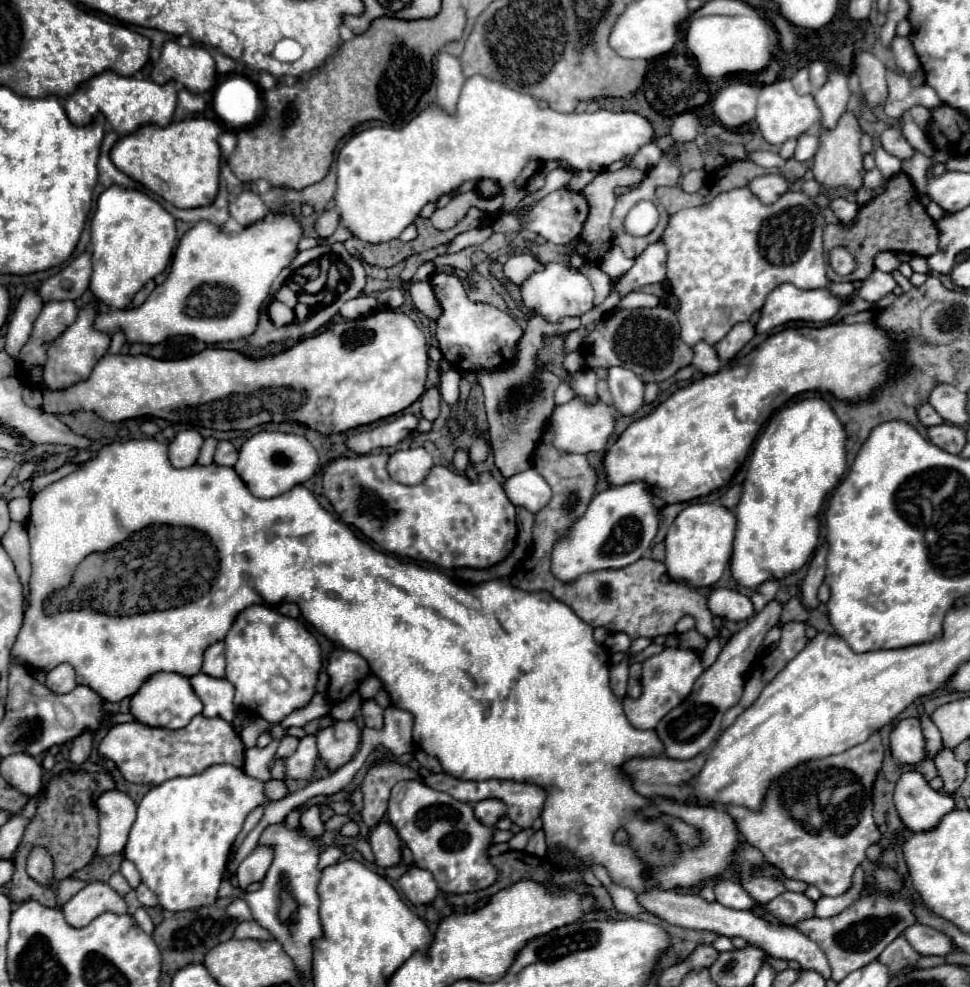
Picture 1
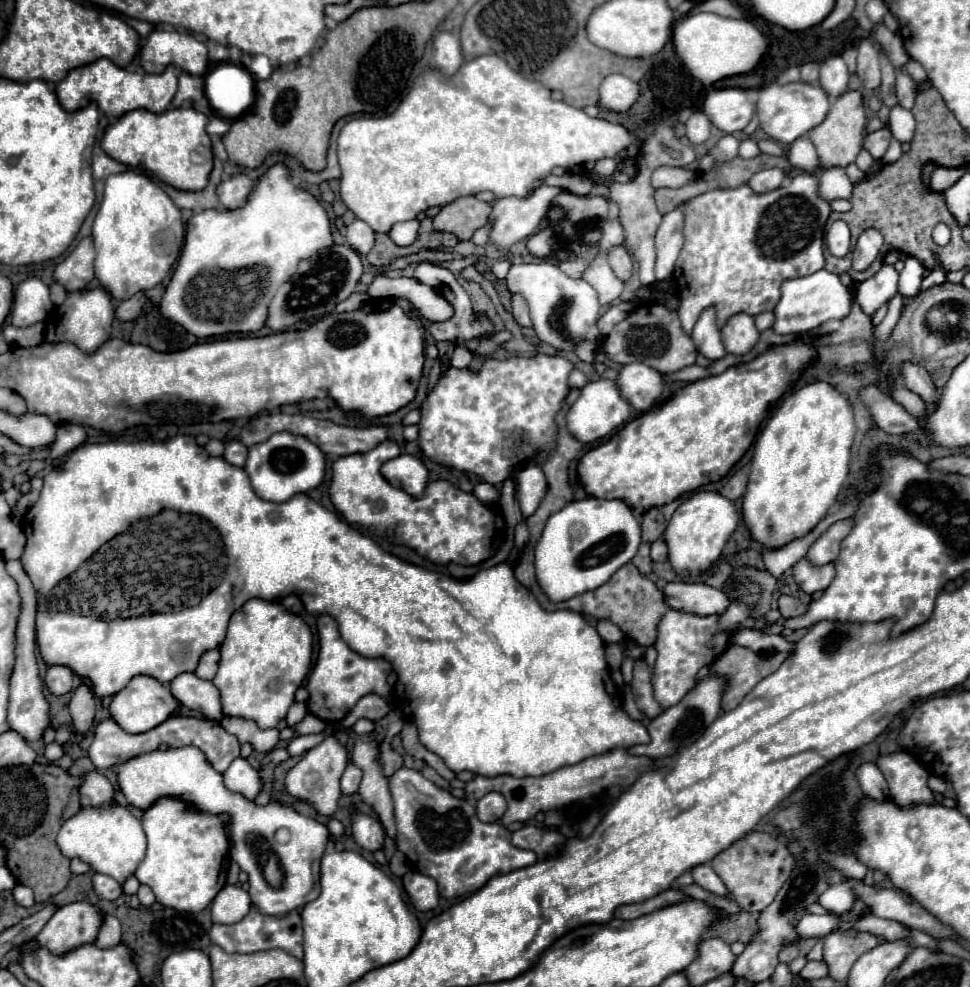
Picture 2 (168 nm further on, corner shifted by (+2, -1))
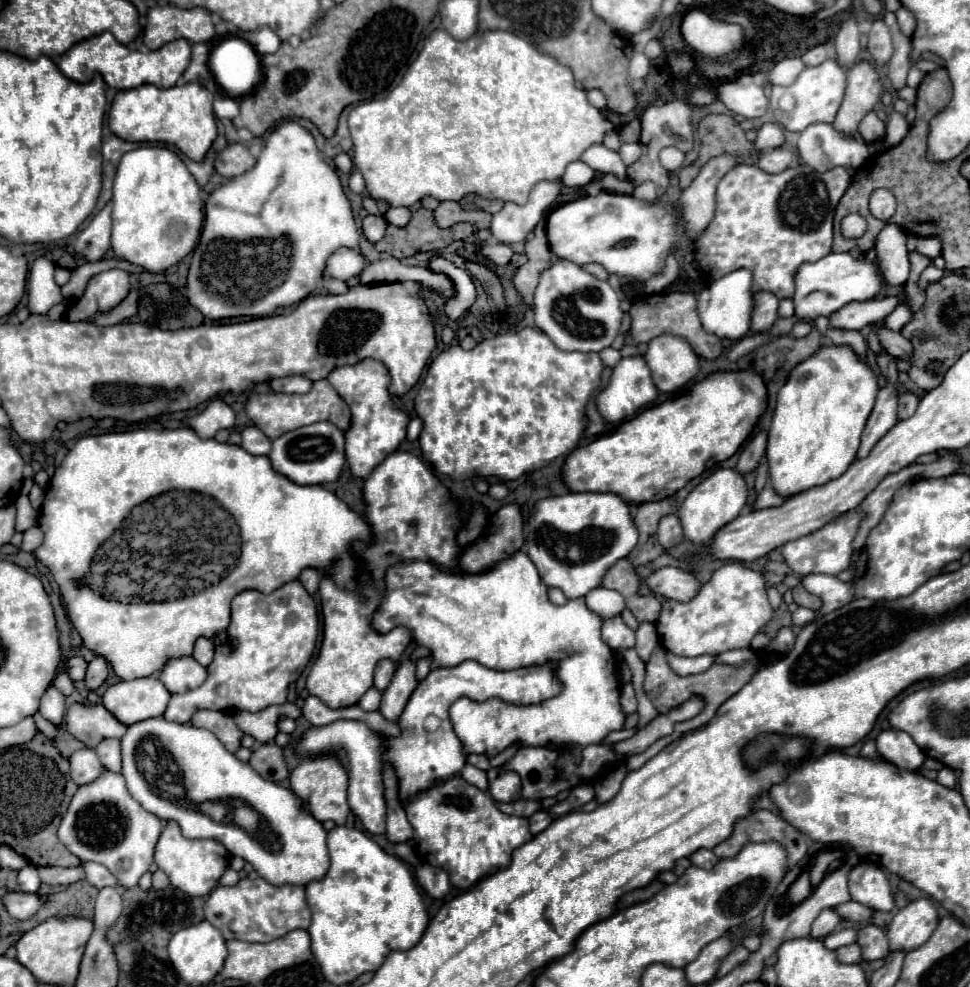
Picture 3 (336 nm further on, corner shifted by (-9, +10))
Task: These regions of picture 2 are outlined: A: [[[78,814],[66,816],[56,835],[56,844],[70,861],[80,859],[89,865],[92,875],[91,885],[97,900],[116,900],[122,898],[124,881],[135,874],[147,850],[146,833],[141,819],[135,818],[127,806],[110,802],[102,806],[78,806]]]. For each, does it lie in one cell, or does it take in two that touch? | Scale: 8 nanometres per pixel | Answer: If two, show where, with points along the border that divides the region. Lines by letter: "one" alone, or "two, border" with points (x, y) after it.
A: two, border (95, 873), (110, 875), (121, 885)

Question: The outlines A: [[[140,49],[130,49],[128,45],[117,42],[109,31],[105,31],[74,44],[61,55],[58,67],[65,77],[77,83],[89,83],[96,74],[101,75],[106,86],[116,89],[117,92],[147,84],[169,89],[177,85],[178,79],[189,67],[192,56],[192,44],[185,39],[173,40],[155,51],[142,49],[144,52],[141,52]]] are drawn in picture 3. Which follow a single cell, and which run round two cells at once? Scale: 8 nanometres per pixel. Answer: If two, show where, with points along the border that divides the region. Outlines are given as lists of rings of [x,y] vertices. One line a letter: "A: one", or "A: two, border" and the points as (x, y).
A: one

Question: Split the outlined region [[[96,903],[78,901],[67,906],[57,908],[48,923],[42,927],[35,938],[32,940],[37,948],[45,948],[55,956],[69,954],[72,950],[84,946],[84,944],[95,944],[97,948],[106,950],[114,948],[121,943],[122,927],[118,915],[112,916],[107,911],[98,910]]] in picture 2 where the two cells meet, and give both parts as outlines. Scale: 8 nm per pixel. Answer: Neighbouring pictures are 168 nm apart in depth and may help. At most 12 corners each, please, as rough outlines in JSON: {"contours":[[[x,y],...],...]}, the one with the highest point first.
{"contours":[[[57,908],[32,942],[55,956],[93,943],[104,913]],[[104,911],[93,944],[106,950],[120,944],[118,915]]]}

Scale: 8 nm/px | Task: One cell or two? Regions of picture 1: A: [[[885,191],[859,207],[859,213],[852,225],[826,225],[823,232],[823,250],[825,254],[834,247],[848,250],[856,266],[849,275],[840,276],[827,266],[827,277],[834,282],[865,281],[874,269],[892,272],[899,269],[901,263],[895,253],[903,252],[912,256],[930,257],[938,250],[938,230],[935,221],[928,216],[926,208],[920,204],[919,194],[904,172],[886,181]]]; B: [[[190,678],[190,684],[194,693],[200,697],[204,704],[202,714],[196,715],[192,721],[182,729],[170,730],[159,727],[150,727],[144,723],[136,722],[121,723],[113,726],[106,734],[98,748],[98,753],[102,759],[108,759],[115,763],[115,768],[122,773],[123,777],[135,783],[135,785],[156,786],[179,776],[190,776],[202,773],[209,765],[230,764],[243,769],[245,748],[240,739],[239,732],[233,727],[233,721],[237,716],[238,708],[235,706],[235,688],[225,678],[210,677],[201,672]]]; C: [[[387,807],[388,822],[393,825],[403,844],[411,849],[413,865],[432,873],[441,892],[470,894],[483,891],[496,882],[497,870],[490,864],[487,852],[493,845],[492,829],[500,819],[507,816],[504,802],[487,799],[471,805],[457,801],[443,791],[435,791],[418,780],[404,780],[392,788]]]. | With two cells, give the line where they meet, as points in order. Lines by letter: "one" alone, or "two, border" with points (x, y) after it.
A: two, border (894, 253), (889, 250), (880, 250), (873, 258), (875, 268)
B: two, border (200, 714), (209, 717), (219, 716), (232, 725)
C: two, border (472, 805), (472, 812), (475, 818), (491, 829)

